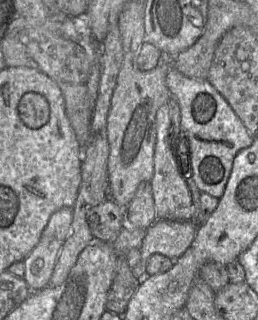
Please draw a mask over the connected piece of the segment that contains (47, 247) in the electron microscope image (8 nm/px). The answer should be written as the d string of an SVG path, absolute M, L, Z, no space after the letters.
M41 236L40 241L23 260L25 273L23 279L32 292L40 291L50 285L53 270L63 246L63 242L53 236Z

